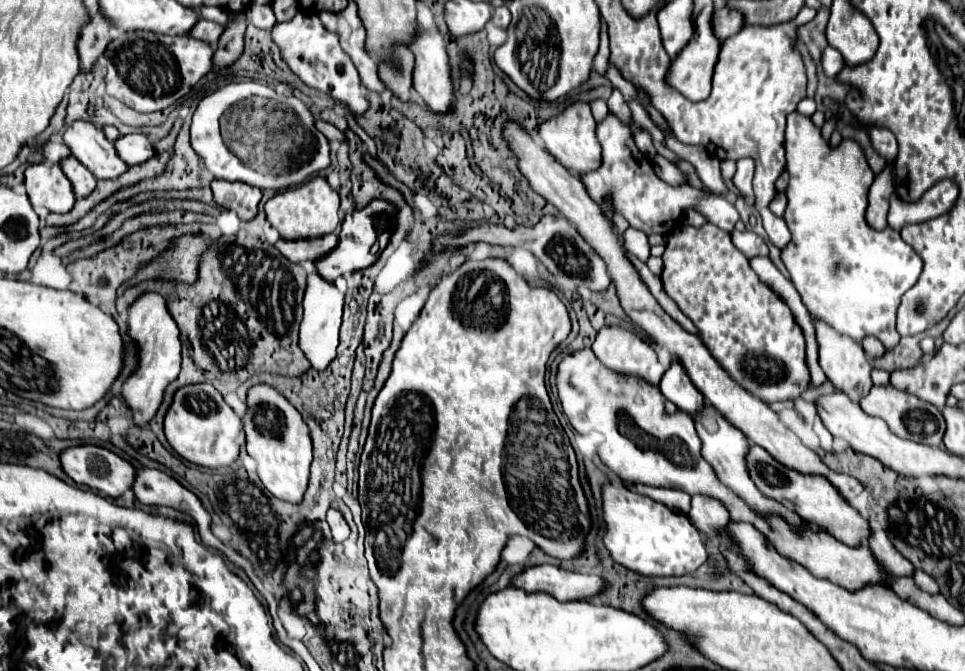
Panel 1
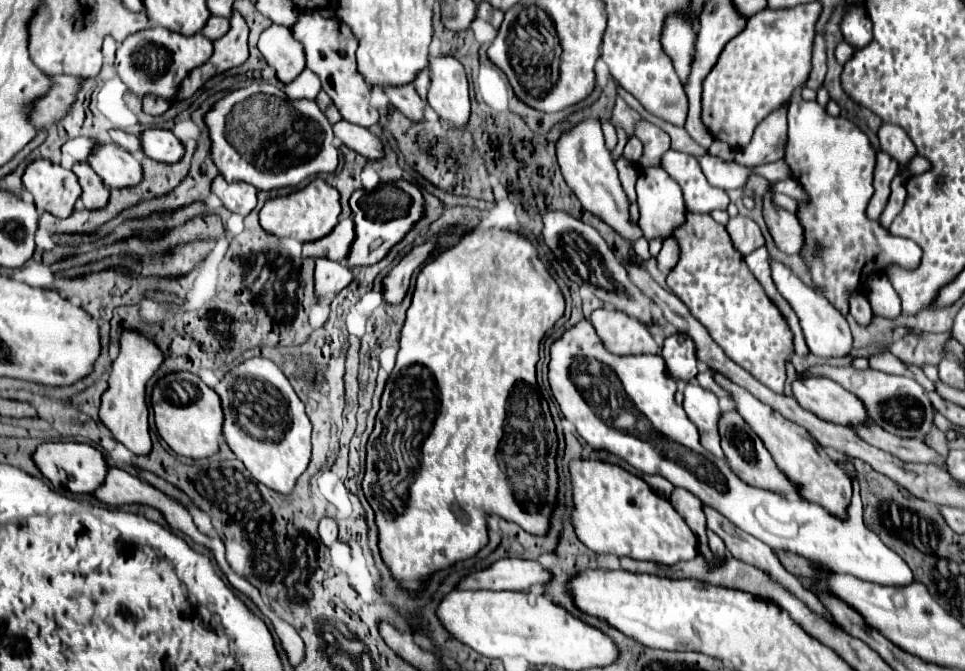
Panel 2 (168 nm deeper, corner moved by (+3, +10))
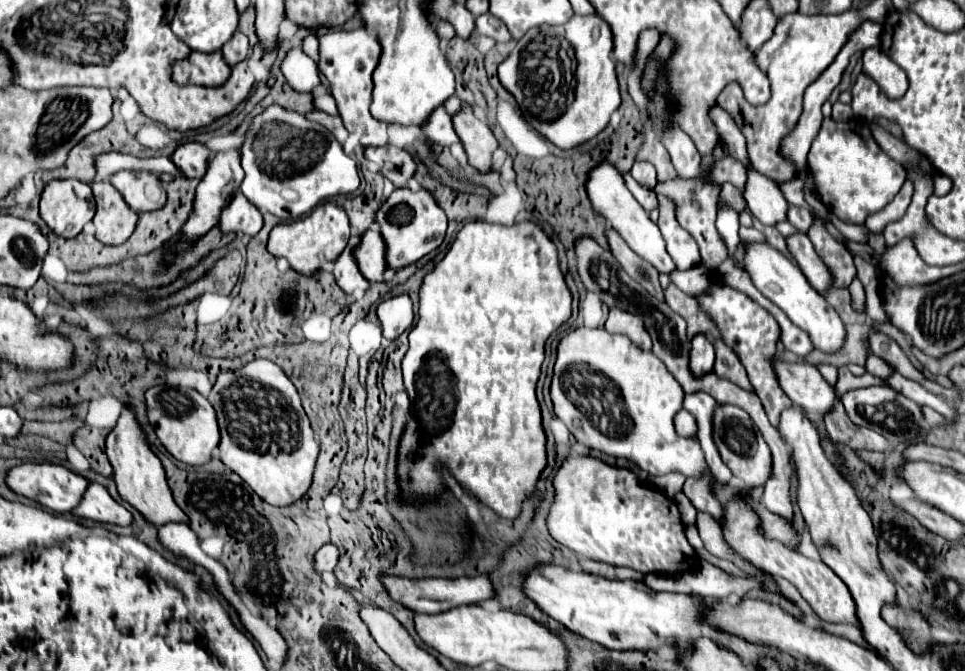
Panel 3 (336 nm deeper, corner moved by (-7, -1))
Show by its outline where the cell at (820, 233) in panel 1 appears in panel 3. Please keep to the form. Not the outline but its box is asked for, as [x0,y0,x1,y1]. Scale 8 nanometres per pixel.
[807,119,907,225]

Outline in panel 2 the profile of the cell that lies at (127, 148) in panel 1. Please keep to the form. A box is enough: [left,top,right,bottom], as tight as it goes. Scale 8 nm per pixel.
[139,128,183,164]

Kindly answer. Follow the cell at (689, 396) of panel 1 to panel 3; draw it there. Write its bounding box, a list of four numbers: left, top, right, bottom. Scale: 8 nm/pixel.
[691,333,715,377]

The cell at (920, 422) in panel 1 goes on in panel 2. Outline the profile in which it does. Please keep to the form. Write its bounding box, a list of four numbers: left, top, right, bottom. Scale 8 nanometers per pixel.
[807,366,935,438]

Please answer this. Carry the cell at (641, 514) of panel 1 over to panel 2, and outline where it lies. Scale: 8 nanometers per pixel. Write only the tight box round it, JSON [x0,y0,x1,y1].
[569,460,699,566]

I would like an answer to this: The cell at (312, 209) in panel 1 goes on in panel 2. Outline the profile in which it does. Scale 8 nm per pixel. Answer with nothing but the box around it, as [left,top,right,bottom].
[259,178,341,242]

